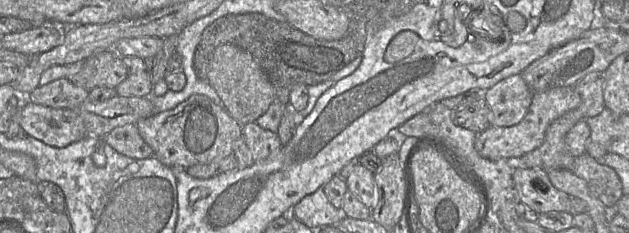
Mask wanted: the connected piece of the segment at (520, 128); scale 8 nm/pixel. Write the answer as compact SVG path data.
M575 86L556 87L533 93L529 109L518 124L509 127L488 126L477 134L475 148L482 157L490 160L521 158L542 144L552 122L578 107L580 103L581 97Z

